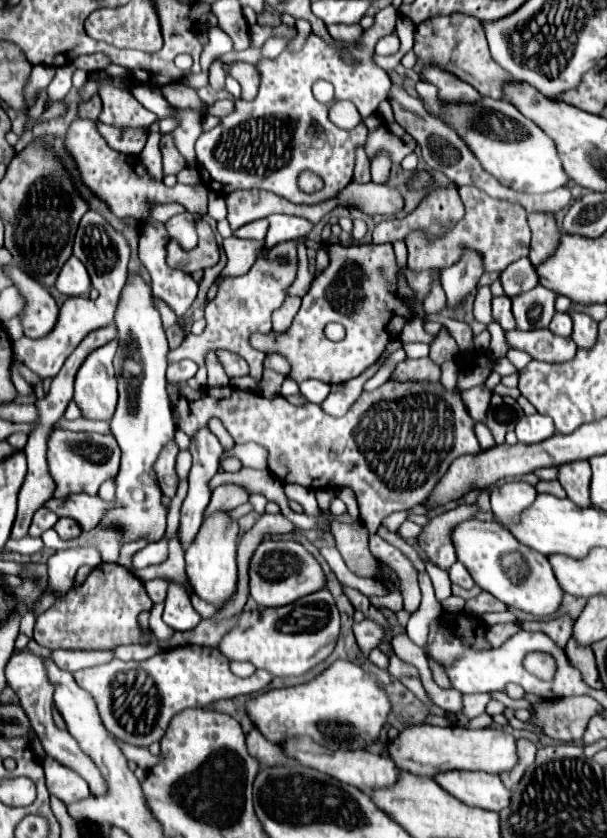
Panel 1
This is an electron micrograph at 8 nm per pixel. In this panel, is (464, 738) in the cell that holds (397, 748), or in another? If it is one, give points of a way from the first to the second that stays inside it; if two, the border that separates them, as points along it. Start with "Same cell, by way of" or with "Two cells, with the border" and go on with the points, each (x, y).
Same cell, by way of (428, 740)

